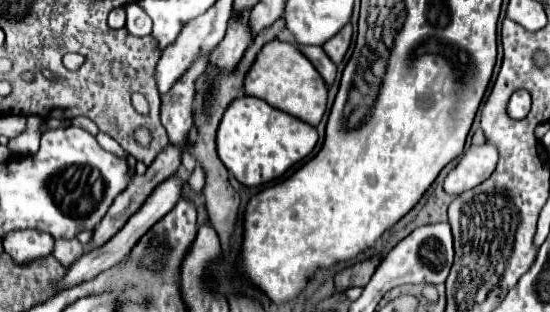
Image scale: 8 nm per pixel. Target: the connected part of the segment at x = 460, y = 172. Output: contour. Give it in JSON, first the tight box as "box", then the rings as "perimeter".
{"box":[445,143,497,197],"perimeter":[[[491,143],[485,145],[471,145],[463,157],[459,159],[457,167],[445,177],[445,193],[457,197],[479,183],[483,183],[497,165],[497,149]]]}

